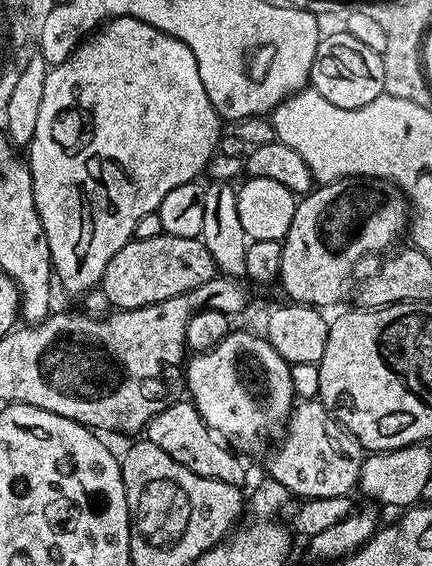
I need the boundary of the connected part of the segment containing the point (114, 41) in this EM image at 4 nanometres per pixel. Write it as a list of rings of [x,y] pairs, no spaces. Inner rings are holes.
[[[115,17],[112,18],[108,23],[102,24],[100,28],[96,30],[88,39],[82,40],[81,44],[74,49],[73,53],[68,57],[63,63],[52,66],[47,75],[47,79],[43,83],[43,100],[39,107],[39,116],[35,122],[35,135],[31,139],[31,143],[27,147],[27,164],[29,170],[31,171],[31,179],[33,180],[33,190],[35,191],[35,207],[39,211],[39,219],[43,223],[43,231],[47,231],[47,243],[51,247],[51,259],[53,260],[53,271],[56,280],[69,293],[76,293],[76,295],[82,295],[88,292],[89,289],[98,288],[101,284],[101,280],[104,277],[104,272],[107,270],[107,265],[111,263],[111,257],[115,255],[121,247],[123,247],[127,242],[134,239],[133,232],[135,231],[135,223],[139,223],[139,219],[143,219],[143,215],[148,213],[156,213],[158,207],[163,203],[163,199],[171,191],[175,191],[175,187],[180,185],[186,185],[189,181],[197,181],[198,178],[206,172],[208,163],[212,159],[214,153],[218,152],[219,142],[223,134],[222,118],[217,116],[215,107],[211,107],[211,99],[207,99],[207,91],[203,87],[203,79],[199,79],[199,67],[195,63],[195,55],[191,55],[191,51],[185,44],[183,44],[179,39],[175,39],[171,35],[167,35],[163,31],[159,31],[155,27],[151,27],[147,23],[143,23],[139,19],[134,17]]]

